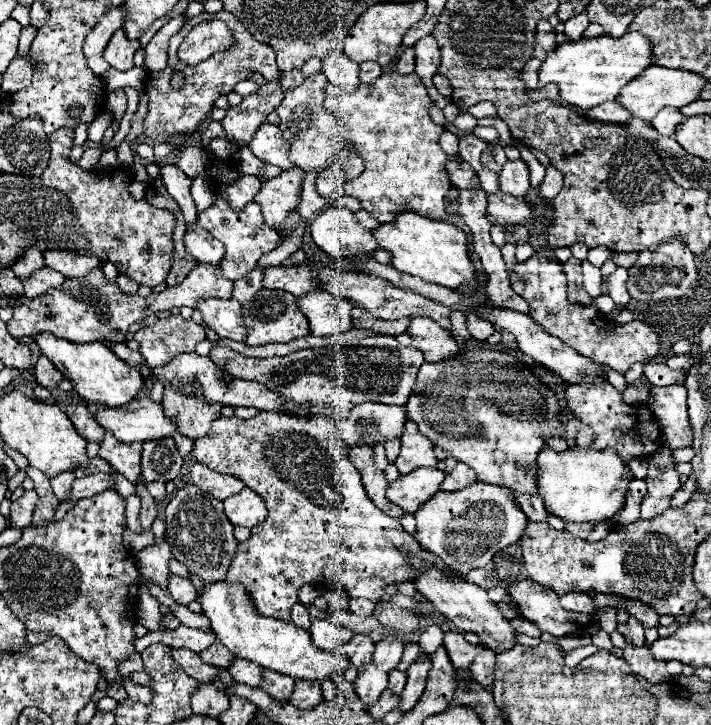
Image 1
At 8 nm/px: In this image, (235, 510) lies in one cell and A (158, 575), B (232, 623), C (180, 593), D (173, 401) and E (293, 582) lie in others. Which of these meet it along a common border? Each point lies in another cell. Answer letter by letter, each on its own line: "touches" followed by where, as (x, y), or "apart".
A: apart
B: apart
C: apart
D: apart
E: touches (264, 502)

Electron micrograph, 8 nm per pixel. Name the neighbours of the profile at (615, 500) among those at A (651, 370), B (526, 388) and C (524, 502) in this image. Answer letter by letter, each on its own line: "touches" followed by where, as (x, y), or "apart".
A: apart
B: touches (536, 467)
C: touches (543, 503)

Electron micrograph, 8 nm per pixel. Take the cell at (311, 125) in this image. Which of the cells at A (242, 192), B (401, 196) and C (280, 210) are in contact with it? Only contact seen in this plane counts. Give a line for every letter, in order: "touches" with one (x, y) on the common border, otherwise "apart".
A: apart
B: touches (323, 100)
C: touches (300, 168)

